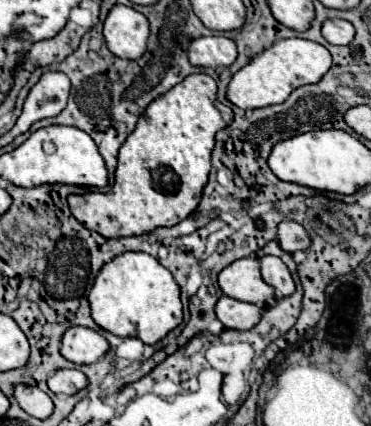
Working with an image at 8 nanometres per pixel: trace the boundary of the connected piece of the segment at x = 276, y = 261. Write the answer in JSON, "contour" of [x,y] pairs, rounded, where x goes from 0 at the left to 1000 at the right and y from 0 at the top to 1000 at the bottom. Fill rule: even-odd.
{"contour":[[[709,601],[704,606],[704,648],[720,667],[730,667],[747,681],[752,700],[784,695],[795,685],[795,662],[784,653],[779,629],[757,615],[757,606],[741,601]]]}

